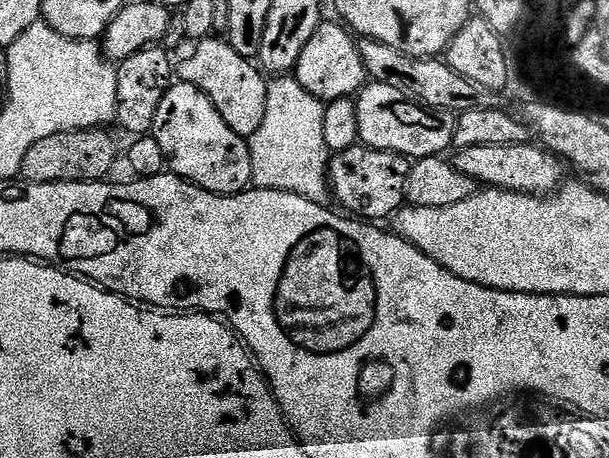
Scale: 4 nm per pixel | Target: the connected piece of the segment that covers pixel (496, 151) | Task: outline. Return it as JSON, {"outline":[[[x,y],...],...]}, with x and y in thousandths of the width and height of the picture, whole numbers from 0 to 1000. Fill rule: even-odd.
{"outline":[[[867,310],[864,314],[805,314],[803,319],[770,319],[768,323],[752,325],[752,330],[745,334],[749,341],[744,341],[744,356],[750,371],[757,371],[757,380],[764,380],[770,389],[777,389],[788,404],[798,406],[800,410],[828,410],[831,419],[870,419],[874,424],[903,424],[926,400],[926,360],[920,356],[920,352],[913,347],[913,343],[906,338],[906,334],[900,332],[897,323],[890,319],[880,319],[880,323],[877,323],[875,314],[877,312]]]}

